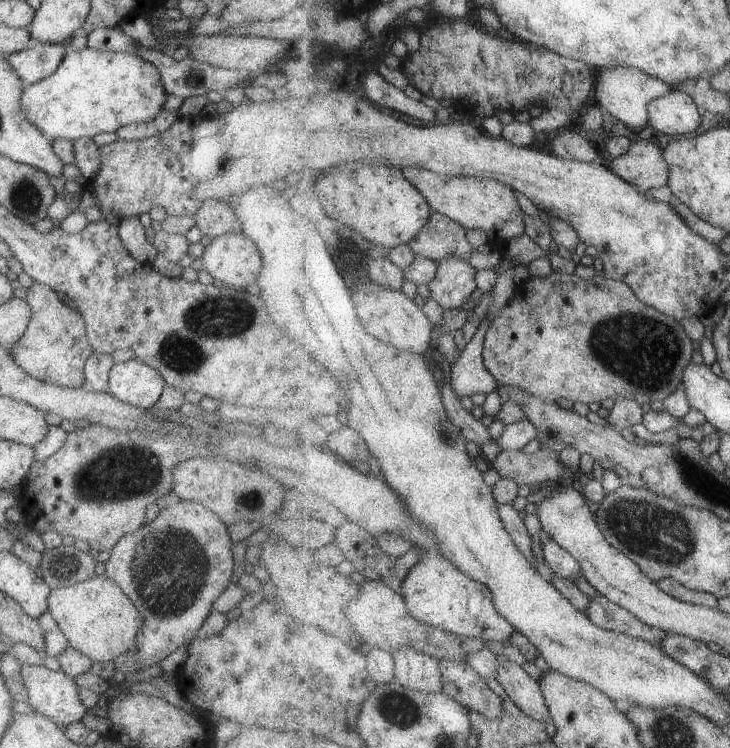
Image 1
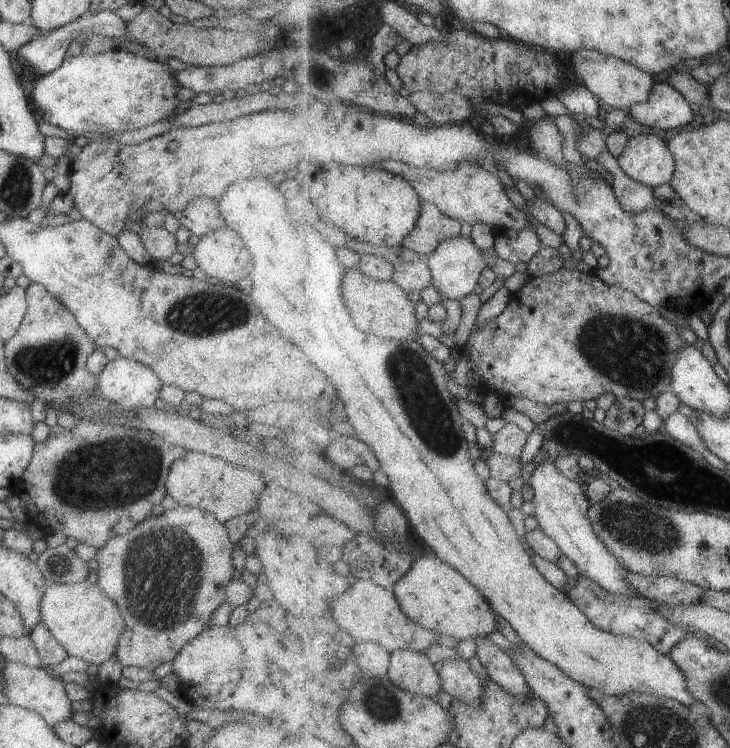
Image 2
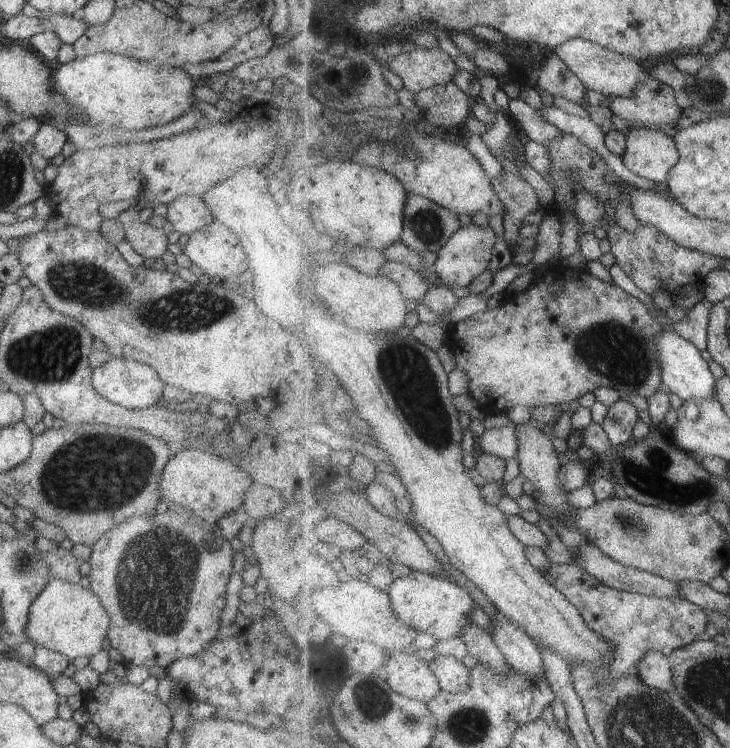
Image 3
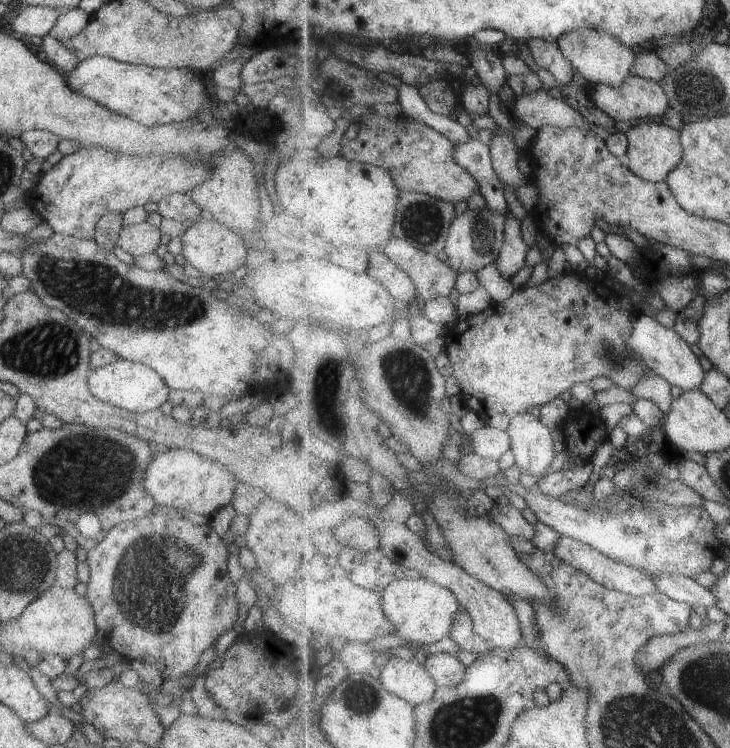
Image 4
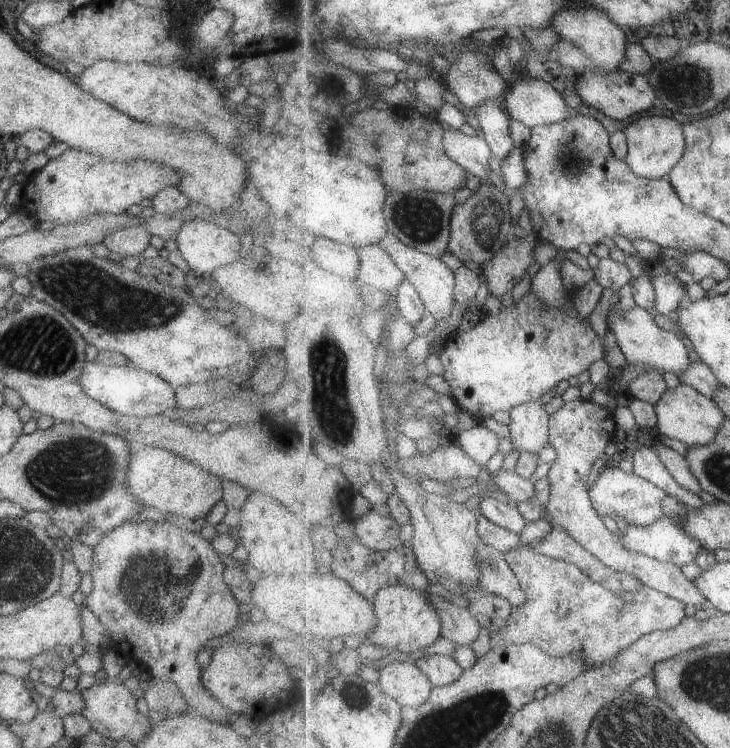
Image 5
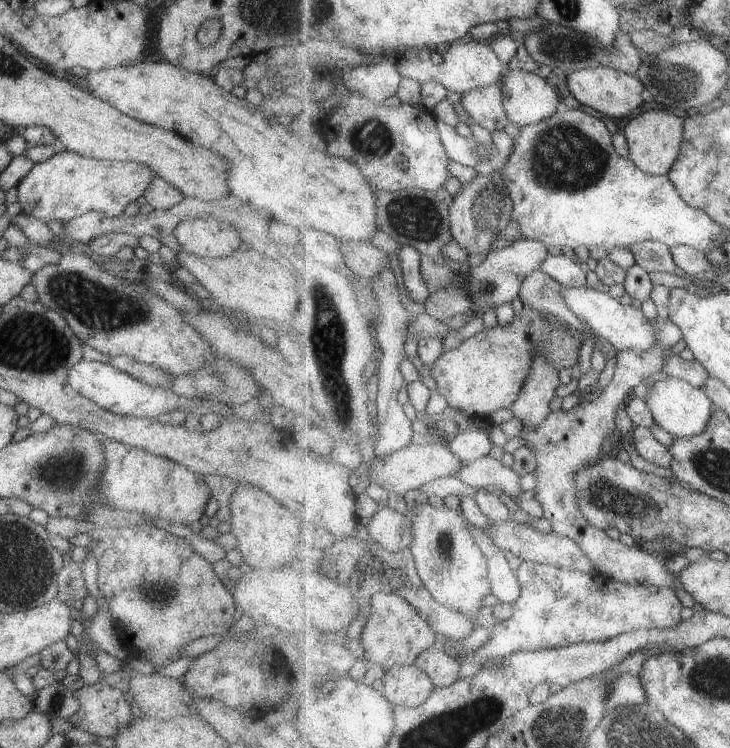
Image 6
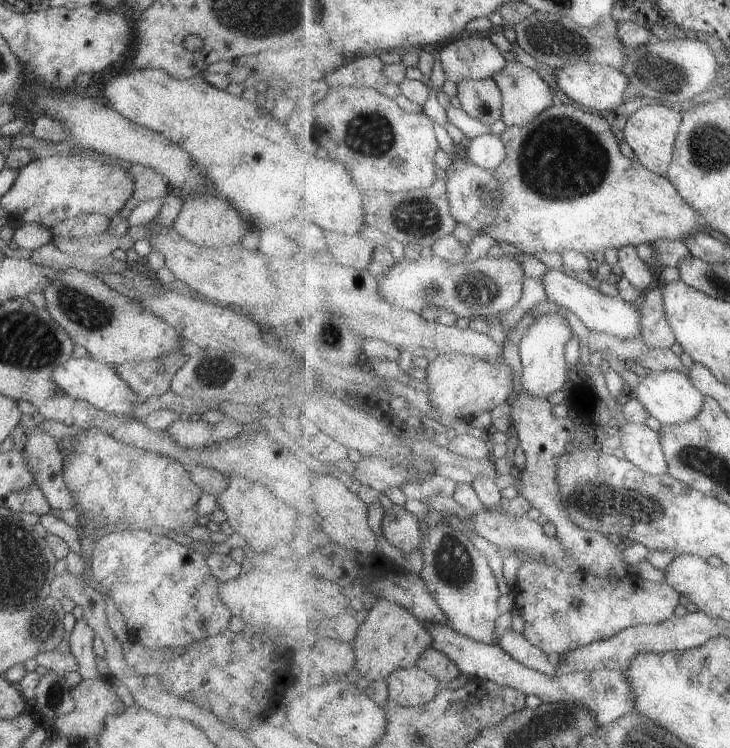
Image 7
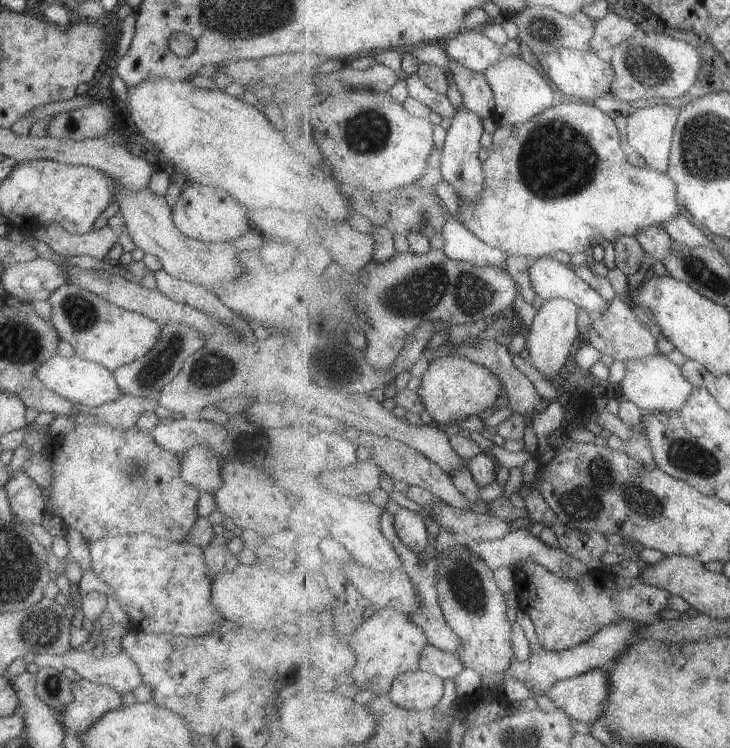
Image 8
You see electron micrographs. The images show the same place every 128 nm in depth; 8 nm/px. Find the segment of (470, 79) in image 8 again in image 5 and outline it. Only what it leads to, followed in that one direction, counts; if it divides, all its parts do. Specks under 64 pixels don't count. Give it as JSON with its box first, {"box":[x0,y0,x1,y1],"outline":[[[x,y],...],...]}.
{"box":[471,99,514,160],"outline":[[[495,99],[477,104],[471,111],[476,115],[492,153],[499,160],[505,160],[513,150],[514,140],[511,134],[510,117],[507,110],[501,110]]]}

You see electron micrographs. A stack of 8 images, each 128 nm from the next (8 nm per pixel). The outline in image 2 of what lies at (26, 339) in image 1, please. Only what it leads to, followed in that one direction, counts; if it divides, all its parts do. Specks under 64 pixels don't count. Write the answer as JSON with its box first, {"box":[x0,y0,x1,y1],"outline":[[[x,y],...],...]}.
{"box":[4,284,97,393],"outline":[[[29,284],[25,290],[26,302],[28,305],[24,320],[21,320],[20,328],[16,334],[4,342],[4,356],[7,371],[16,379],[25,389],[33,382],[33,348],[41,348],[53,342],[73,342],[75,346],[75,370],[67,372],[67,376],[75,378],[51,378],[51,388],[53,390],[89,390],[94,393],[97,390],[96,378],[87,373],[86,359],[91,352],[94,352],[95,346],[91,340],[81,332],[73,314],[59,300],[56,300],[41,284]]]}

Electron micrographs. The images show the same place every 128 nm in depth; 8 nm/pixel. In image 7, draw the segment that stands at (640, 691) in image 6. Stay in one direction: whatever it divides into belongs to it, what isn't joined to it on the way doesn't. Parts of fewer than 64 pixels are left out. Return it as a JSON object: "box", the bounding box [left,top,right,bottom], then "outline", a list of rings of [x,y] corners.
{"box":[426,624,635,728],"outline":[[[427,624],[426,627],[429,629],[429,634],[433,636],[433,647],[447,654],[459,666],[461,672],[471,678],[480,677],[487,682],[513,687],[525,692],[526,695],[535,694],[543,703],[563,701],[587,706],[595,714],[595,720],[602,728],[618,718],[623,718],[626,714],[635,712],[633,688],[624,671],[605,668],[593,672],[566,672],[547,676],[523,666],[499,644],[477,642],[445,624]]]}

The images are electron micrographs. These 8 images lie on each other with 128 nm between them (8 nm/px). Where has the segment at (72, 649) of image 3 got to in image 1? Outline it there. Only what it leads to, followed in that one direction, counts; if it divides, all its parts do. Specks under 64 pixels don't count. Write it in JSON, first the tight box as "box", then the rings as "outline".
{"box":[47,575,144,662],"outline":[[[104,575],[90,577],[84,582],[51,590],[47,612],[62,631],[68,646],[87,656],[92,662],[113,661],[134,648],[137,632],[144,619],[133,602]]]}

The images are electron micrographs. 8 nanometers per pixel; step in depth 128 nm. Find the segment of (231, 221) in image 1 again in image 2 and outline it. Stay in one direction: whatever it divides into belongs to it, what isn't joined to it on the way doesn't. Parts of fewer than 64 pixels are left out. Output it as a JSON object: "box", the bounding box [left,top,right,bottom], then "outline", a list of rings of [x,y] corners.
{"box":[173,197,226,238],"outline":[[[200,197],[191,200],[186,208],[173,216],[179,221],[180,227],[189,230],[191,235],[201,238],[205,234],[226,227],[218,213],[216,200]]]}

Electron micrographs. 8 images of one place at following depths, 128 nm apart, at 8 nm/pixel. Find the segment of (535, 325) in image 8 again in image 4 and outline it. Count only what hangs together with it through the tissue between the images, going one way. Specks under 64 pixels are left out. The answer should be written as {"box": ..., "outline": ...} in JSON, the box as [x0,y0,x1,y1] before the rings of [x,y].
{"box":[508,413,556,480],"outline":[[[528,413],[513,415],[508,428],[517,467],[523,474],[532,472],[537,480],[548,475],[547,470],[556,455],[549,429],[540,418],[537,420]]]}

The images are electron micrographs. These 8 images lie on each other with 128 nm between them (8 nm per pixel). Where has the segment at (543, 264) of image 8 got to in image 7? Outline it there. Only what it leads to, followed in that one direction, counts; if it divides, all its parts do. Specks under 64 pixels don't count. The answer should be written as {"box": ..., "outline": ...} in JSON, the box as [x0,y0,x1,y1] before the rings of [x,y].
{"box":[541,268,642,340],"outline":[[[550,268],[541,280],[543,280],[545,292],[549,296],[549,302],[554,302],[570,310],[585,324],[589,331],[603,332],[603,334],[617,336],[621,340],[627,340],[627,338],[633,340],[637,336],[642,336],[641,310],[637,305],[631,304],[631,301],[623,301],[621,297],[609,296],[598,288],[591,288],[566,269]]]}

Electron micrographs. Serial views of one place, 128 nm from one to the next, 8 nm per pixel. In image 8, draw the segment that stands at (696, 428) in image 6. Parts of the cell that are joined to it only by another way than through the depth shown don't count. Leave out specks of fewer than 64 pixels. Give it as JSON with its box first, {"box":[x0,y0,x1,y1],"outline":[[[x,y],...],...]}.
{"box":[621,356,696,413],"outline":[[[655,356],[641,361],[625,363],[626,375],[621,382],[623,399],[632,401],[649,413],[673,413],[681,411],[696,390],[684,376],[681,367],[671,362],[667,356]]]}

